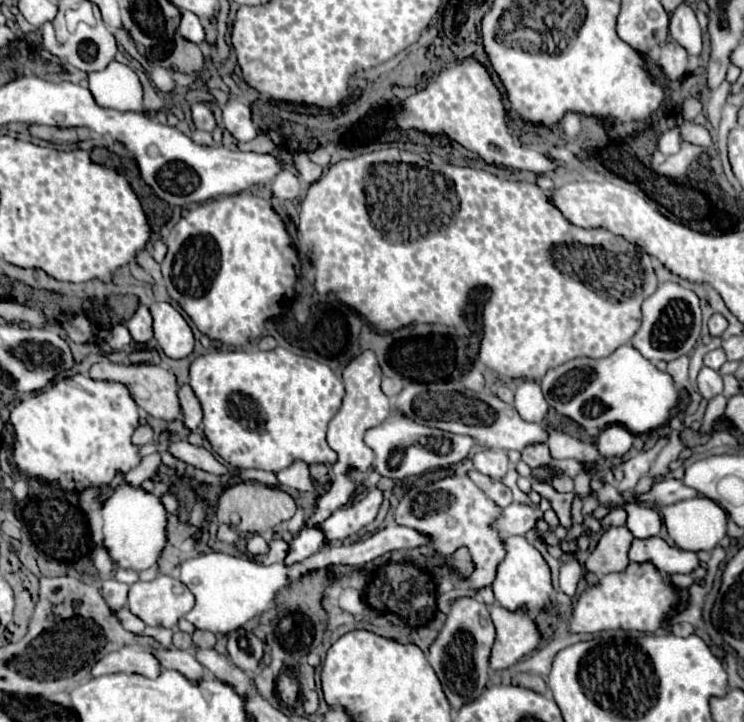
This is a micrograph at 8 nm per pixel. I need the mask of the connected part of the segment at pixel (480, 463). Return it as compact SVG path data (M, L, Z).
M503 449L477 451L473 455L473 463L475 463L477 471L481 471L483 475L489 475L489 477L495 477L495 479L501 479L509 469L509 457Z

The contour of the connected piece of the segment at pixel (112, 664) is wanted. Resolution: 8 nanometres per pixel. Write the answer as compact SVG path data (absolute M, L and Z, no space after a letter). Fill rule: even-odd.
M123 647L99 659L91 669L91 677L101 677L107 673L141 673L147 677L157 677L159 671L161 665L151 651L143 647Z

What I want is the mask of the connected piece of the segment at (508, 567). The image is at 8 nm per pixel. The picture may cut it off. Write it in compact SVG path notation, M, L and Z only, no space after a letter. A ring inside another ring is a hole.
M507 537L507 557L501 561L497 569L497 579L493 581L491 589L495 593L495 599L499 605L503 605L509 611L545 611L553 605L553 585L551 585L551 569L545 563L543 555L527 543L525 537Z

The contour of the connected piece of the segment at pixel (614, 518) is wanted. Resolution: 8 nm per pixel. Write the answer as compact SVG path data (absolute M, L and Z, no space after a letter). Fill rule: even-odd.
M619 507L619 509L611 511L611 513L607 513L607 515L601 519L601 523L603 523L605 527L611 527L611 525L625 525L625 519L627 519L627 513L625 513L623 507Z

